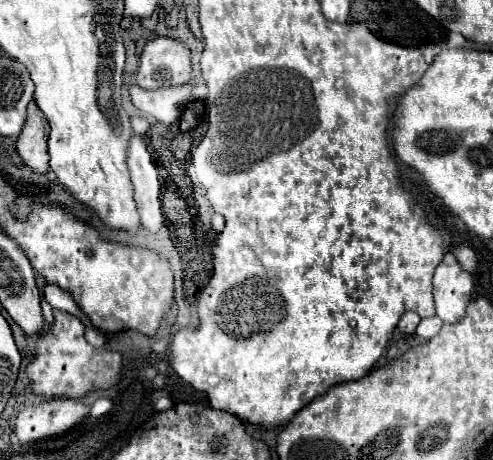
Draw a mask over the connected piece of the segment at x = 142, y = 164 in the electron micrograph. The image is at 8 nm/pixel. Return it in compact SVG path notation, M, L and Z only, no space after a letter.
M134 133L128 143L128 169L130 169L134 199L138 205L142 225L152 233L156 233L164 221L158 201L160 183L158 183L156 167L152 165L152 157L146 151L146 145L138 137L138 133Z

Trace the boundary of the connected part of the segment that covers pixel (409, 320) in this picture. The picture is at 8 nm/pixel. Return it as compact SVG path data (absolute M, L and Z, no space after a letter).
M408 311L408 313L404 313L404 317L400 319L398 329L400 329L402 333L414 333L416 327L418 327L418 323L420 323L420 317L418 317L414 311Z

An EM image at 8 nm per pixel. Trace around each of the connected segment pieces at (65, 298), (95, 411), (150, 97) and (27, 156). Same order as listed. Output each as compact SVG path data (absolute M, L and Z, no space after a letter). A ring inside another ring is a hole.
M46 285L46 289L44 289L44 297L46 297L46 301L52 305L52 309L68 311L68 313L72 313L72 315L76 315L76 317L84 319L84 323L86 323L86 325L90 325L88 317L78 309L78 305L74 303L74 299L72 299L72 295L70 295L68 291L60 289L58 285Z
M100 397L100 399L96 399L94 405L92 405L92 417L98 419L98 417L106 415L110 409L112 409L112 401L106 399L106 397Z
M134 85L130 89L130 97L132 97L132 103L146 115L152 115L160 123L172 125L172 123L180 121L182 105L186 105L190 97L194 99L194 85L176 85L176 87L172 87L172 91L170 91L170 87L168 87L168 91L166 89L164 91L158 91L158 89L146 91L146 89L140 89L138 85Z
M34 101L28 105L28 117L24 129L16 141L16 151L28 167L38 173L48 171L48 119L40 113Z

